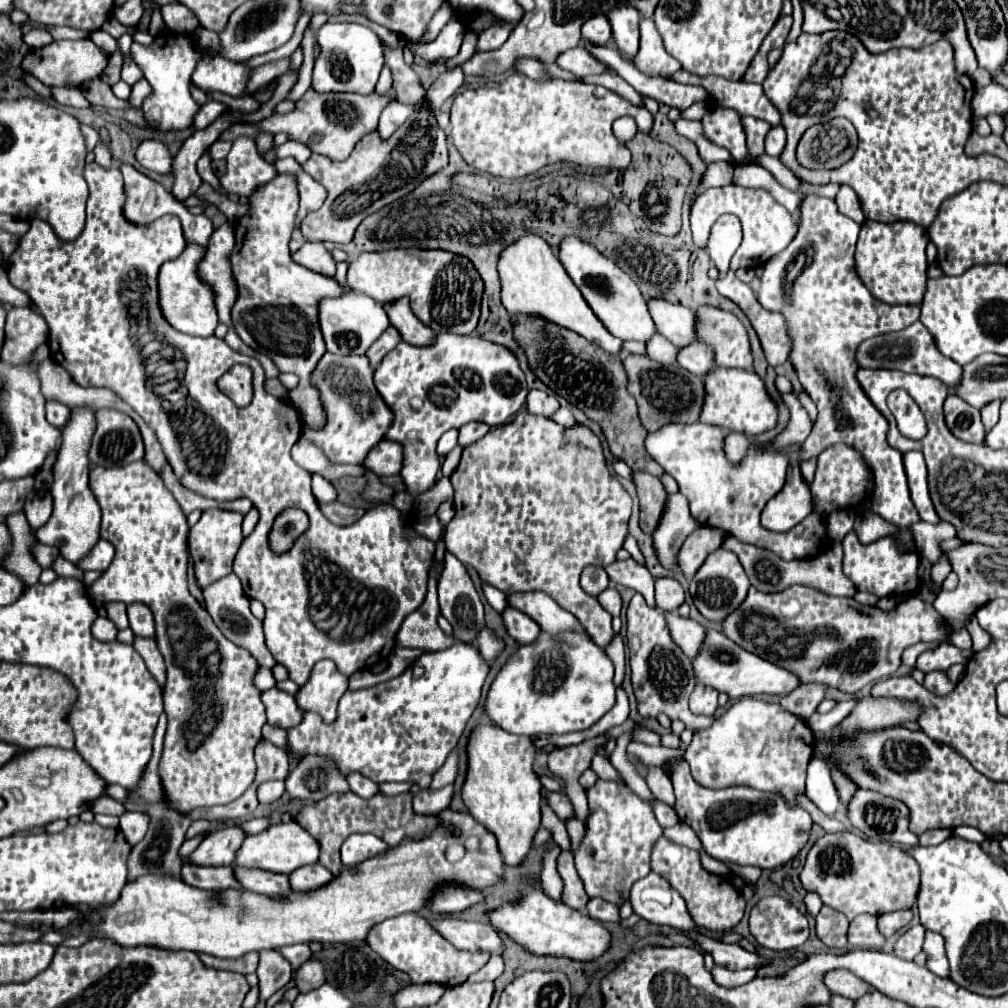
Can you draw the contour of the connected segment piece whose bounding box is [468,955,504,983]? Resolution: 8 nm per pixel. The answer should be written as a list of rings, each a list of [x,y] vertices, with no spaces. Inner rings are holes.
[[[492,955],[488,959],[488,963],[476,971],[474,975],[470,975],[470,983],[478,983],[478,981],[496,981],[504,971],[504,963],[502,963],[502,957],[500,955]]]

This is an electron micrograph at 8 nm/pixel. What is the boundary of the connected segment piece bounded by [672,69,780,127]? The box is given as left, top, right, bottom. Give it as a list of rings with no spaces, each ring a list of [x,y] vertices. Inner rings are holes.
[[[684,69],[676,73],[676,77],[672,79],[678,83],[702,85],[704,89],[708,89],[714,103],[732,107],[740,115],[752,115],[764,119],[772,127],[780,125],[780,113],[764,95],[762,85],[746,83],[746,81],[724,81],[722,77],[696,77],[692,73],[686,73]]]

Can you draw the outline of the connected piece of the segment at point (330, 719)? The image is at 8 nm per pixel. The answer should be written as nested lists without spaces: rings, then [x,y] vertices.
[[[324,659],[314,665],[308,685],[300,687],[296,703],[304,711],[318,713],[324,723],[334,723],[338,701],[346,689],[348,677],[344,677],[330,659]]]

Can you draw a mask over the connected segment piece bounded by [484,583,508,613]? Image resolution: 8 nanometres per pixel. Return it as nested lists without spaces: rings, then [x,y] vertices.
[[[484,583],[484,595],[486,595],[486,599],[488,599],[488,603],[498,611],[498,613],[502,613],[502,611],[506,611],[506,607],[508,607],[508,601],[506,601],[506,595],[502,595],[498,589],[492,589],[490,585],[486,585]]]

